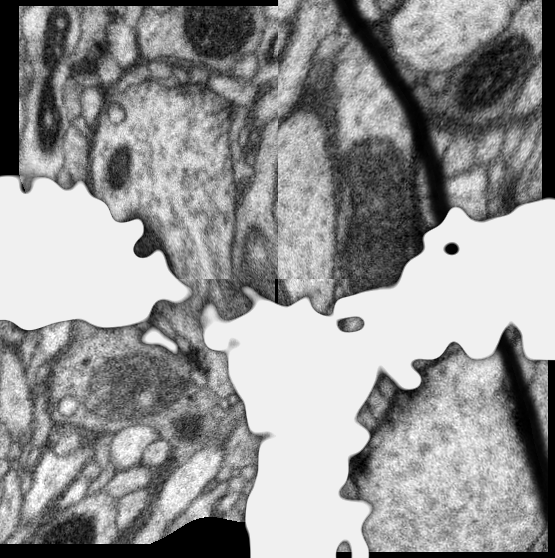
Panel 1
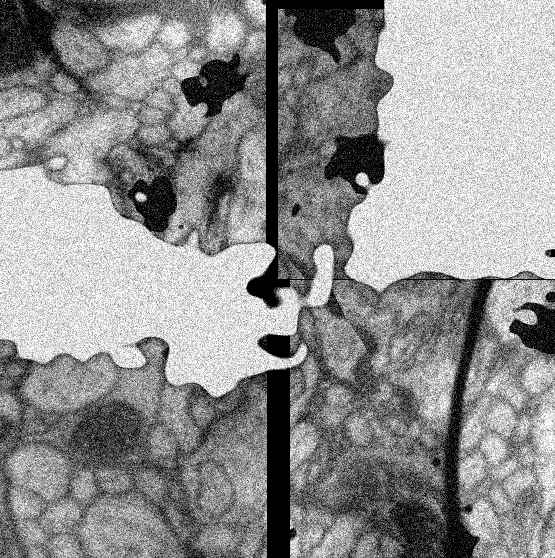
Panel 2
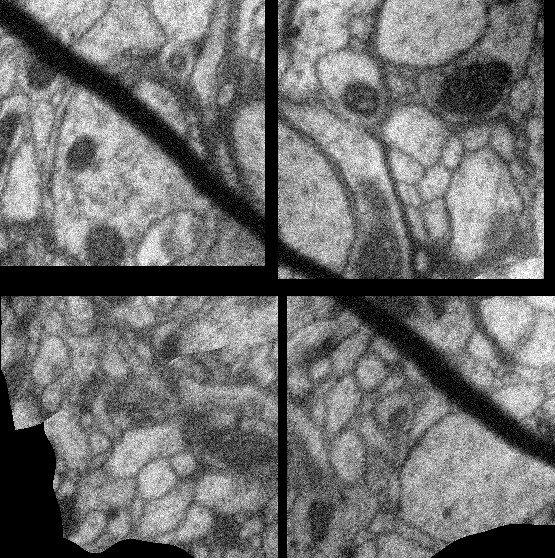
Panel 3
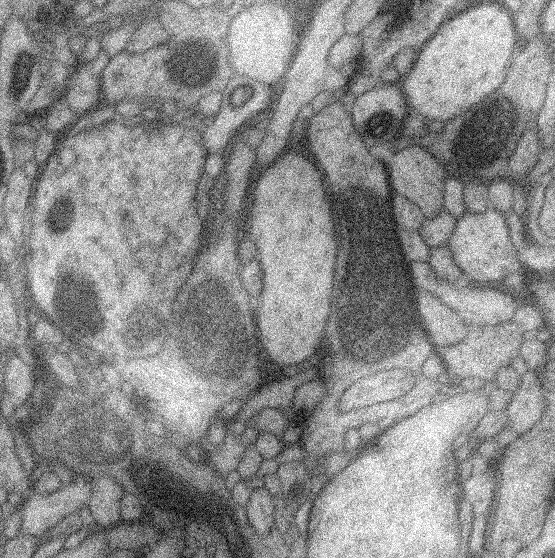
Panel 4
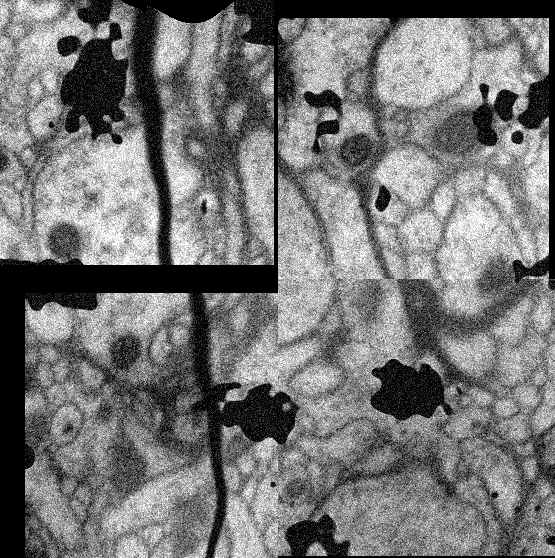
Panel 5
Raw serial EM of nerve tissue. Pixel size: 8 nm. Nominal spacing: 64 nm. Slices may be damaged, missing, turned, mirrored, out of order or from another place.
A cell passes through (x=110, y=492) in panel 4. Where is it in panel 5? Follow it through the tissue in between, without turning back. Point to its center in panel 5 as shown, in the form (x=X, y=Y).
(x=131, y=554)

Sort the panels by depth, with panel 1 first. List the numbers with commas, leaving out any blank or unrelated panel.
1, 4, 2, 3, 5

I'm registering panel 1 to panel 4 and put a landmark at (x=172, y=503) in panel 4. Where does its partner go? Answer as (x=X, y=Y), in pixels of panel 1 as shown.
(x=202, y=444)

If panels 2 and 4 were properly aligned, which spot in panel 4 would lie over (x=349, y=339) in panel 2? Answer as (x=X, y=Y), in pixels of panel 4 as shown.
(x=52, y=265)

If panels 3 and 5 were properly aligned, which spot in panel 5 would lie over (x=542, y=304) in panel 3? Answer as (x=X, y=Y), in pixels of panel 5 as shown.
(x=497, y=329)

